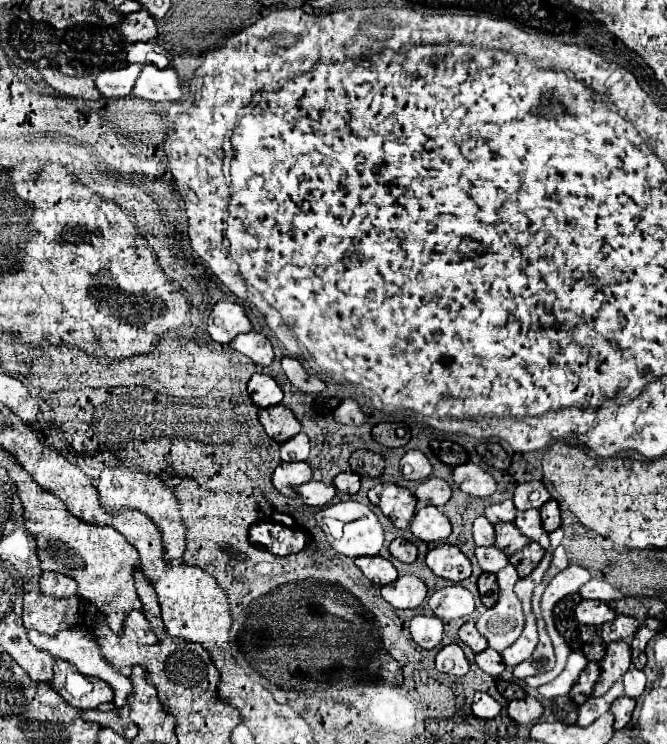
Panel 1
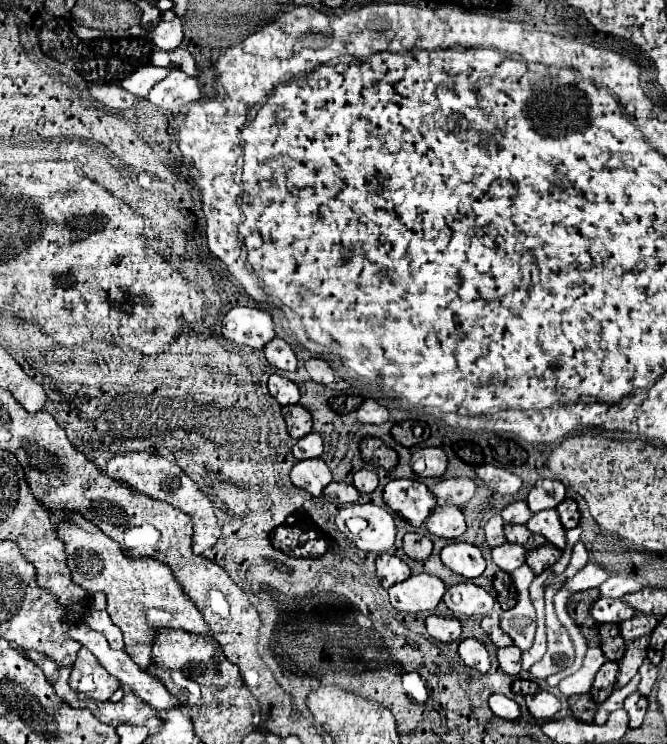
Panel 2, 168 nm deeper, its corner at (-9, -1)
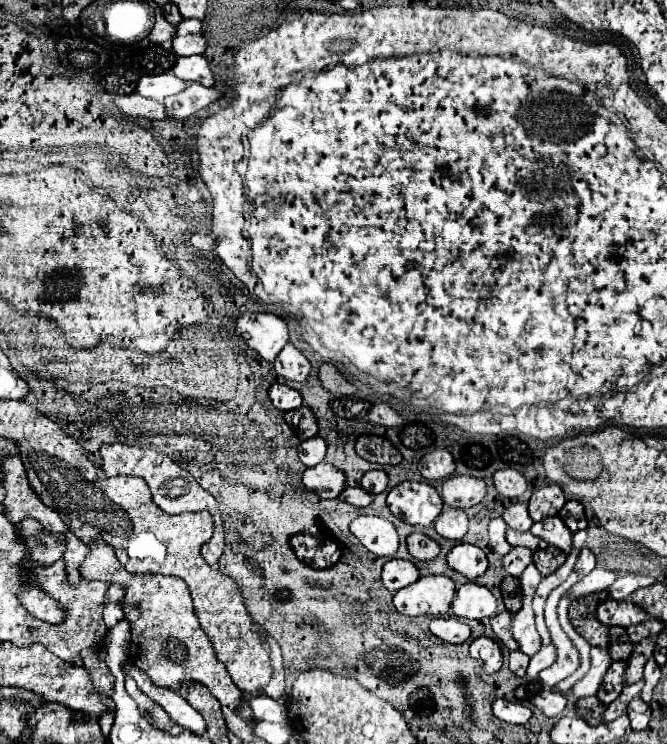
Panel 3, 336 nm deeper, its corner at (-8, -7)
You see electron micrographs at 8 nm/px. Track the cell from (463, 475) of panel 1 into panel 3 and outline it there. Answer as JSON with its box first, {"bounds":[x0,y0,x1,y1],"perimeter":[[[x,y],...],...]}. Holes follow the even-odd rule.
{"bounds":[494,469,528,499],"perimeter":[[[516,469],[496,471],[494,473],[494,485],[496,485],[496,489],[498,489],[500,495],[510,497],[510,499],[520,497],[526,491],[526,487],[528,487],[526,477],[522,473],[518,473]]]}

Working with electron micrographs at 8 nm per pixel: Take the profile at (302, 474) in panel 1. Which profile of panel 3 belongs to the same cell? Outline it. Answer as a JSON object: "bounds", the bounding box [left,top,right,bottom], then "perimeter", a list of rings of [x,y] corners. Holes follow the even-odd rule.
{"bounds":[302,461,346,499],"perimeter":[[[322,461],[316,467],[310,467],[304,471],[302,483],[308,491],[324,499],[336,499],[346,487],[346,475],[344,471],[336,469],[332,463]]]}

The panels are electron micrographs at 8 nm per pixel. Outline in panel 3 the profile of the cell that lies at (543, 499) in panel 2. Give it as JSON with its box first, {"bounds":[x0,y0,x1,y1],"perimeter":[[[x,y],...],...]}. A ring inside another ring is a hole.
{"bounds":[530,485,566,521],"perimeter":[[[546,485],[532,493],[530,497],[530,517],[532,521],[540,521],[546,517],[558,515],[558,511],[564,507],[566,497],[558,485]]]}

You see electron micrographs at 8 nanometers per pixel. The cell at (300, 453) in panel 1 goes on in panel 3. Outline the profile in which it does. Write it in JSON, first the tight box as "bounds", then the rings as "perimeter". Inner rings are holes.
{"bounds":[298,435,326,467],"perimeter":[[[316,435],[316,437],[312,437],[312,439],[306,439],[306,441],[302,441],[302,443],[298,445],[298,455],[300,455],[300,461],[302,461],[306,467],[314,467],[314,465],[318,465],[318,463],[324,459],[324,455],[326,455],[326,441],[324,441],[320,435]]]}

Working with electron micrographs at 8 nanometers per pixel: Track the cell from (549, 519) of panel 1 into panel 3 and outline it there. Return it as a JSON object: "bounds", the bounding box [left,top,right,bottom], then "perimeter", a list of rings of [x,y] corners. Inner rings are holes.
{"bounds":[560,499,588,533],"perimeter":[[[574,499],[566,501],[566,505],[560,511],[560,517],[562,517],[562,521],[568,525],[568,529],[572,533],[576,533],[578,529],[588,527],[586,525],[586,515],[584,515],[584,505],[580,501],[574,501]]]}

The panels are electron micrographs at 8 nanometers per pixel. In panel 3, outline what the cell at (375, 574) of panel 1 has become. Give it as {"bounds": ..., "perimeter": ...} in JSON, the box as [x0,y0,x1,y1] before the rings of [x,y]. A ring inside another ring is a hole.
{"bounds":[382,559,420,593],"perimeter":[[[390,559],[382,569],[382,581],[390,593],[396,593],[402,587],[408,587],[420,579],[420,571],[412,561]]]}

